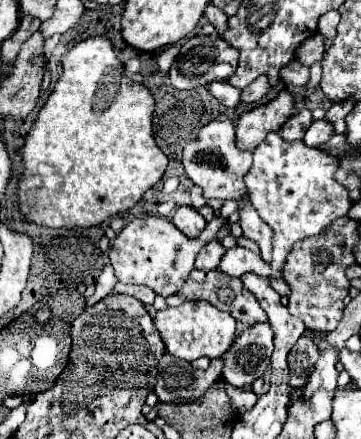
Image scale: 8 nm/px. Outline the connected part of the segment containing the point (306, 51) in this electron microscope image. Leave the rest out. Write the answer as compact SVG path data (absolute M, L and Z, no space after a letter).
M314 34L310 36L310 40L306 40L304 44L298 46L298 52L296 52L296 60L300 64L314 64L314 62L320 62L324 56L324 38L320 34Z

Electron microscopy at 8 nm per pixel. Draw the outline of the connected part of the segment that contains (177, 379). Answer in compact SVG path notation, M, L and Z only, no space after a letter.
M168 352L158 362L156 376L156 396L160 402L180 402L188 404L190 400L198 400L220 376L222 360L214 358L208 370L196 370L190 362L178 360Z

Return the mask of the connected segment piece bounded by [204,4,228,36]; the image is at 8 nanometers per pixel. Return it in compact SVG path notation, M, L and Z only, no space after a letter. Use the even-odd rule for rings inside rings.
M208 4L208 8L204 10L204 16L206 16L208 22L218 30L218 36L222 36L222 32L226 32L226 28L228 28L228 18L226 18L226 14L224 14L222 10L218 10L216 6Z

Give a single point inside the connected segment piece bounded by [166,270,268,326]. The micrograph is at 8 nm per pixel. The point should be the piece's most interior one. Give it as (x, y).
(229, 294)

